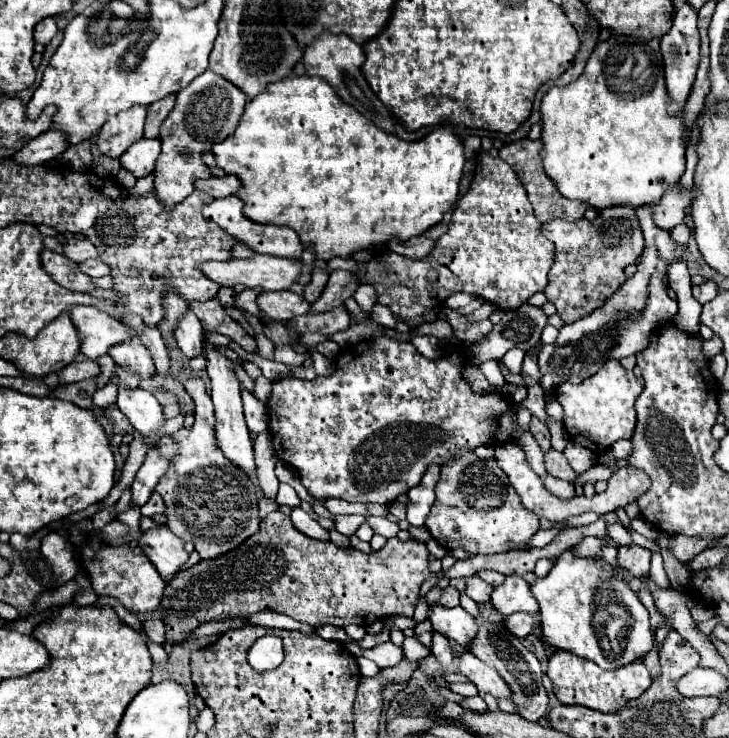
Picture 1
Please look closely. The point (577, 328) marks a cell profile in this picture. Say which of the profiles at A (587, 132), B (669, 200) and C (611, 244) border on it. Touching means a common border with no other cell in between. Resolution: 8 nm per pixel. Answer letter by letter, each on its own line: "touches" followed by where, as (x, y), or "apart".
A: touches (642, 205)
B: touches (654, 222)
C: touches (599, 307)

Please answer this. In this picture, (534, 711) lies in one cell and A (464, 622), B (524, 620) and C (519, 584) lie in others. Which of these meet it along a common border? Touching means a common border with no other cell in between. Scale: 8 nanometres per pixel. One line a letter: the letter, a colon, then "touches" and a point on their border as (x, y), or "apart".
A: touches (475, 635)
B: touches (508, 630)
C: touches (495, 609)

